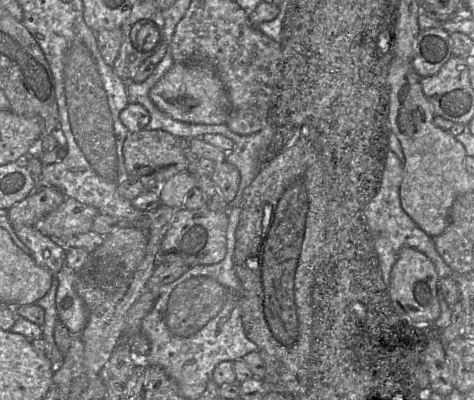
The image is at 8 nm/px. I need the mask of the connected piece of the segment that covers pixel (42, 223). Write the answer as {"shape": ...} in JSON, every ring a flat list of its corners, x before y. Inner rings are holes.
{"shape":[[65,198,59,207,41,218,35,227,44,235,62,242,91,231,98,214,100,213,95,207,74,198]]}

